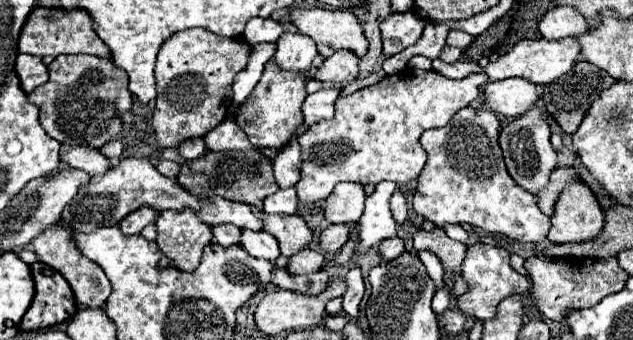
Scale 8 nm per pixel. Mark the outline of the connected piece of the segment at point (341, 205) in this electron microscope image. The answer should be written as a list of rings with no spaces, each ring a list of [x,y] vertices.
[[[339,183],[327,199],[325,219],[329,223],[355,225],[365,209],[365,193],[359,183]]]

